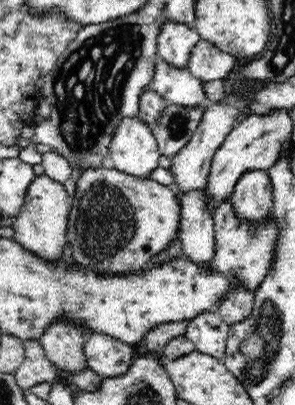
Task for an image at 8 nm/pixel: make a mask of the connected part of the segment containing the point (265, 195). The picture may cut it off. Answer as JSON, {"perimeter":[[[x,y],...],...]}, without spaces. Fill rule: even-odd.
{"perimeter":[[[252,171],[242,176],[229,202],[234,216],[245,225],[268,225],[272,219],[273,191],[267,171]]]}

